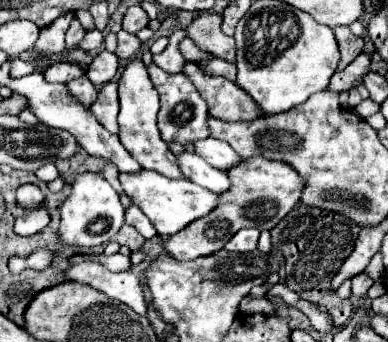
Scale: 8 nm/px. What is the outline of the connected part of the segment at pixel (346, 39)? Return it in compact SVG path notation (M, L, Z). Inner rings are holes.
M337 26L333 32L335 32L337 44L339 44L339 52L341 52L337 72L341 72L347 68L347 64L351 64L363 52L363 40L359 36L355 36L347 26Z

